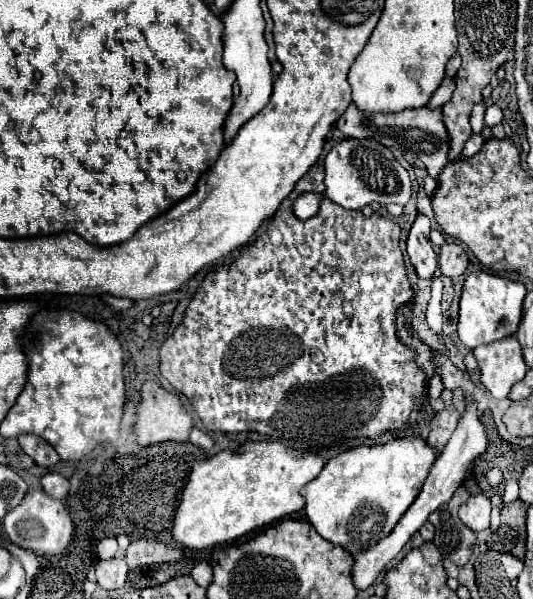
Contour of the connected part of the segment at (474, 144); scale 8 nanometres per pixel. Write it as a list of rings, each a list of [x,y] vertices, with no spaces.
[[[472,134],[472,136],[465,143],[461,156],[463,158],[471,158],[474,154],[479,152],[485,140],[481,135]]]

